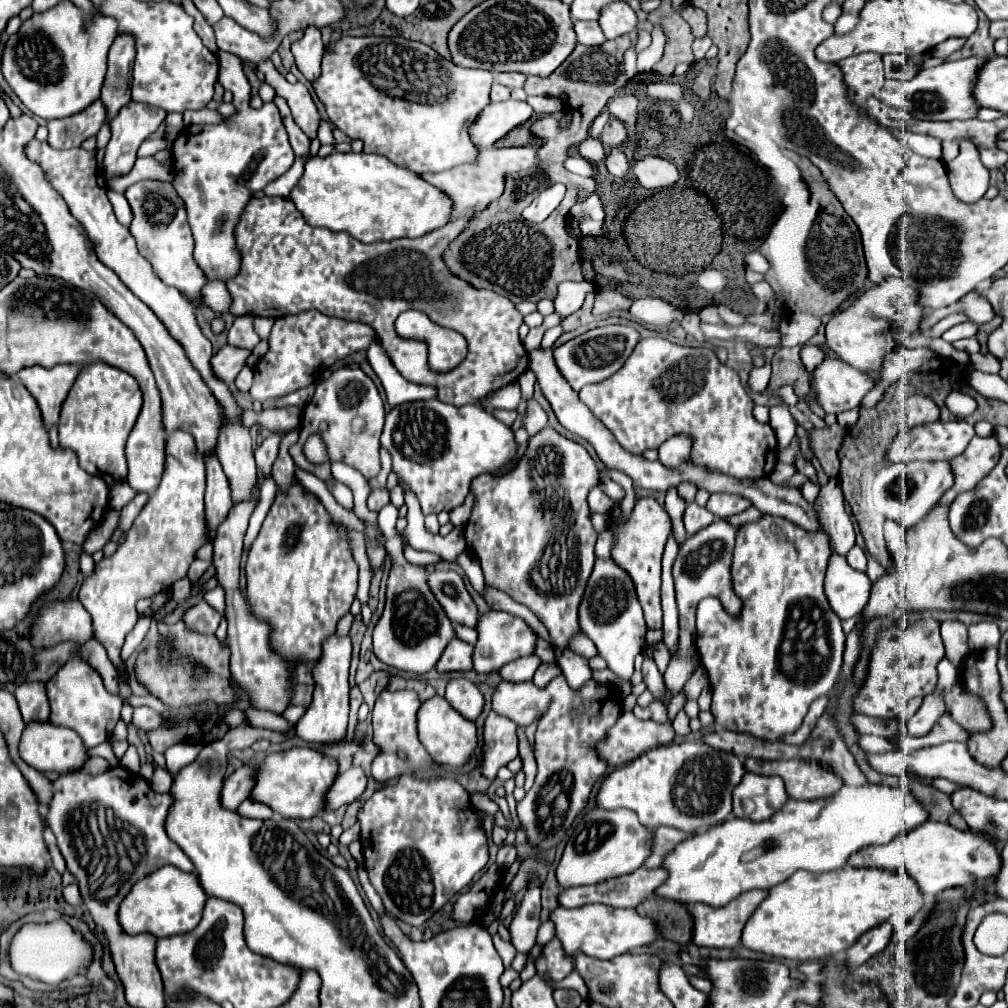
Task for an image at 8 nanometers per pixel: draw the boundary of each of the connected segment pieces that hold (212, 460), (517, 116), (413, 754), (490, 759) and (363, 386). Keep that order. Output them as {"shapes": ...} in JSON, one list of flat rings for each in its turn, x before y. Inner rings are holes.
{"shapes":[[[208,452,204,454,204,462,206,462,206,478,208,478,208,486,206,486,206,520,208,520,208,528,210,528,210,536,216,536,216,526,220,524,220,520,224,520,224,516,228,514,228,508,232,506,232,498,230,498,230,482,228,476,224,474,216,452]],[[504,100,490,102,476,124,472,124,472,140,476,140,478,148,488,148,496,140,504,138,512,128,528,122,534,116,534,110,528,102]],[[382,690,378,694,376,706,372,710,372,726,374,726,374,742,380,746,380,756,372,762,372,778,378,782,388,782,402,772,412,772,412,774,426,774,432,770,432,758,428,752,424,752,424,746,418,740,416,732,416,712,420,708,420,700,416,692,410,690],[406,758,406,760,400,760]],[[494,710,488,714,486,722,484,722,484,746,482,746,484,754,482,754,482,762,480,762,480,772,484,778,488,780,496,780,496,772,506,766,512,758,518,756,518,736,516,736,516,724,500,714,496,714]],[[342,366,326,382,318,384,312,402,304,408,302,424,300,424,300,438,294,446,290,446,290,456,294,458,298,468,328,482,332,478,330,466,322,464,314,468,314,464,310,464,302,456,302,446,306,438,318,432,324,438,332,460,344,462,356,468,358,472,362,472,366,480,370,480,380,472,380,432,384,428,384,414,386,414,384,402,378,394,376,384,364,372,352,372,348,366]]]}

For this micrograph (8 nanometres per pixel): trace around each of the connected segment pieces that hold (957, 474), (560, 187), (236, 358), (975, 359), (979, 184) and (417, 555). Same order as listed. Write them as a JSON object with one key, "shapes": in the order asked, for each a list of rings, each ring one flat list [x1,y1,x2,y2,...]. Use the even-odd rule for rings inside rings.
{"shapes":[[[976,436,968,444,964,454,960,454,958,458,954,458,950,462,952,474,954,474,954,484,950,490,944,492,944,496,940,498,938,504,950,506,958,494,972,490,996,466,998,458,1000,458,1000,444,996,440,996,436,988,436,988,438]],[[552,184,548,190,540,192,540,196,522,212,522,216,530,222,544,222,544,218,562,202,564,192,564,184]],[[222,346,218,354,214,354,212,358,212,368,216,372,216,376,220,376,226,384,232,384,238,376,238,372,246,366,248,356,252,354,252,350,246,348,236,348,236,346]],[[980,352,970,355,970,363,975,370,986,372,989,374,999,374,1000,362,990,352,981,354]],[[962,142,960,154,946,164,946,170,954,194,968,204,980,200,988,190,988,170,980,162,974,142]],[[408,545,404,547,404,556,408,562,416,565,435,564,442,560,442,558,436,554,415,551]]]}

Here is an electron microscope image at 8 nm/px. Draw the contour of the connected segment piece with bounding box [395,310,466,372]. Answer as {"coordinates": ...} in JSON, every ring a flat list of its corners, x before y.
{"coordinates":[[408,310,397,318,395,329,399,336,422,340,428,344,428,364,436,372,456,368,466,358,466,340,462,334,434,324,424,312]]}

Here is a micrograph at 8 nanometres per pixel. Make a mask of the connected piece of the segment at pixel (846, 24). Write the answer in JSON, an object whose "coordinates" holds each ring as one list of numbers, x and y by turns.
{"coordinates":[[842,14,838,18,838,22,834,24,834,34,844,34,844,30,852,30,852,26,858,24,858,16,856,14]]}

